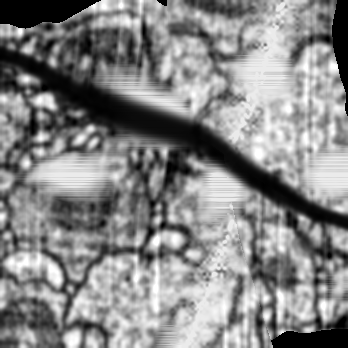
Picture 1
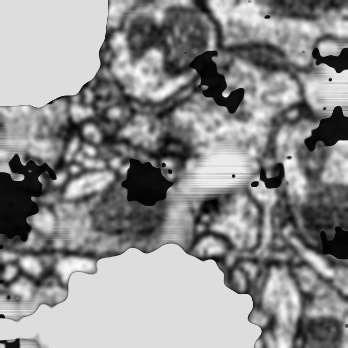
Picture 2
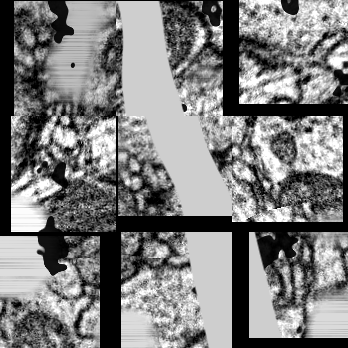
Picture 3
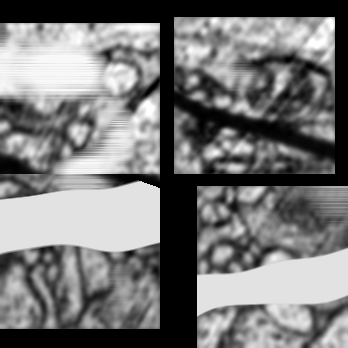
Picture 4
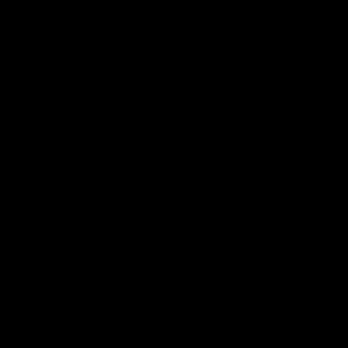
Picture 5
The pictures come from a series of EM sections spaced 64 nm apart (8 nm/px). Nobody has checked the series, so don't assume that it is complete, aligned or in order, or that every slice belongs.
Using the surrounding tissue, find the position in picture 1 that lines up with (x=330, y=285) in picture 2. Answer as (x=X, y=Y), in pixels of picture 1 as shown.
(x=280, y=217)

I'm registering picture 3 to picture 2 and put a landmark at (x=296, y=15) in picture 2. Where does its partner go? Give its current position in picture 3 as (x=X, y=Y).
(x=305, y=0)

